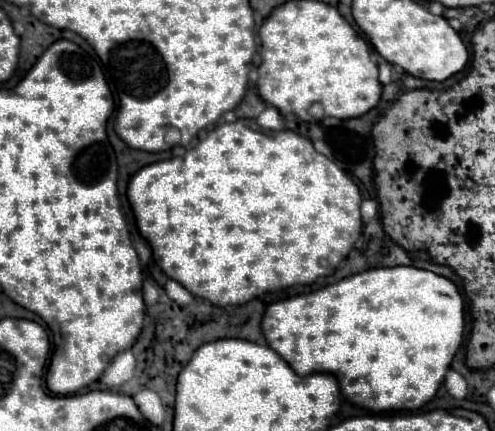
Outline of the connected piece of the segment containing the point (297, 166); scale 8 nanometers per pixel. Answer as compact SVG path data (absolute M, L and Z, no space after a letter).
M240 118L236 122L230 122L230 124L224 122L216 126L212 132L208 132L204 140L200 140L184 156L168 158L168 160L162 160L162 162L156 162L138 170L128 184L128 200L134 210L140 234L150 242L154 250L154 260L158 262L158 266L172 280L180 282L188 292L204 300L210 300L216 306L246 304L264 292L274 292L274 290L294 286L294 284L310 284L316 278L330 274L348 256L348 252L352 250L354 242L358 240L362 232L362 218L360 218L362 198L354 180L342 168L338 168L332 160L328 160L324 154L316 152L308 138L292 130L280 130L280 132L264 130L254 120L248 120L248 118Z

